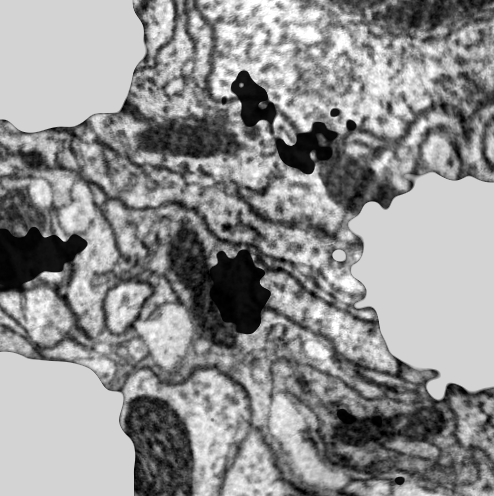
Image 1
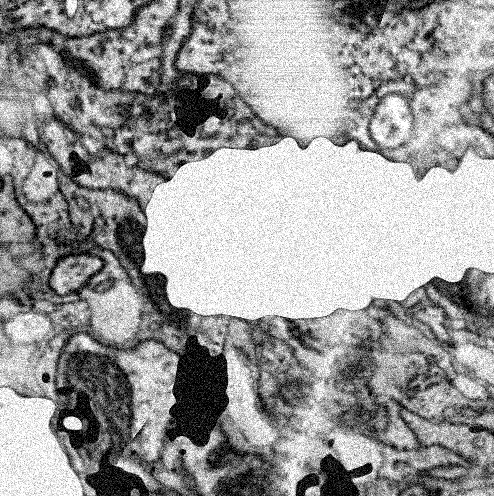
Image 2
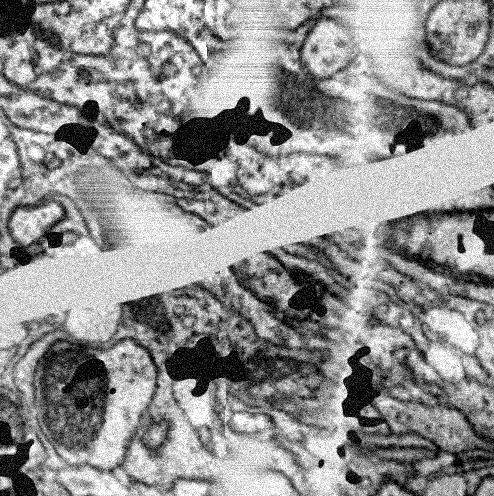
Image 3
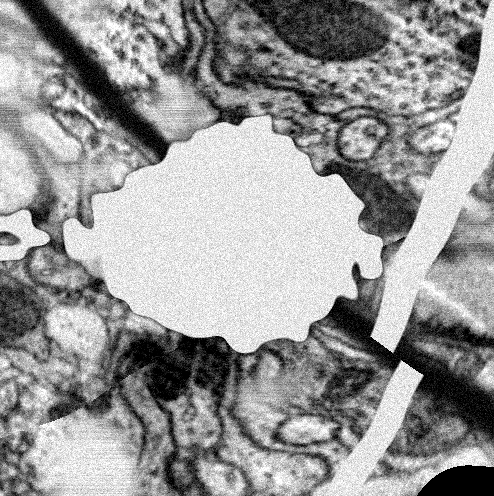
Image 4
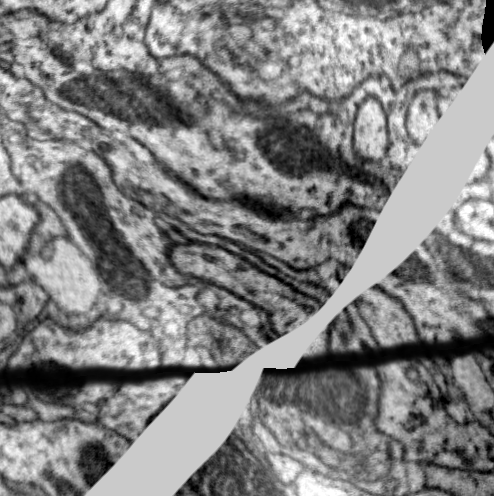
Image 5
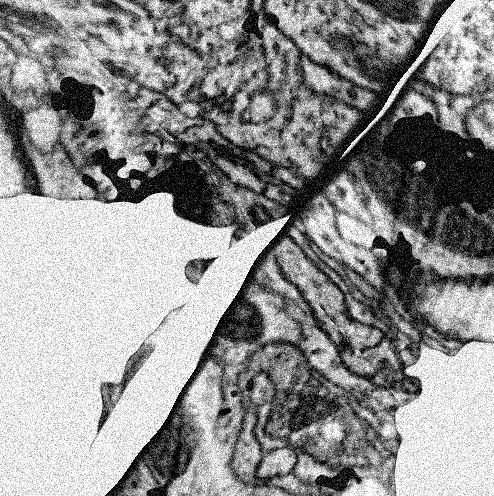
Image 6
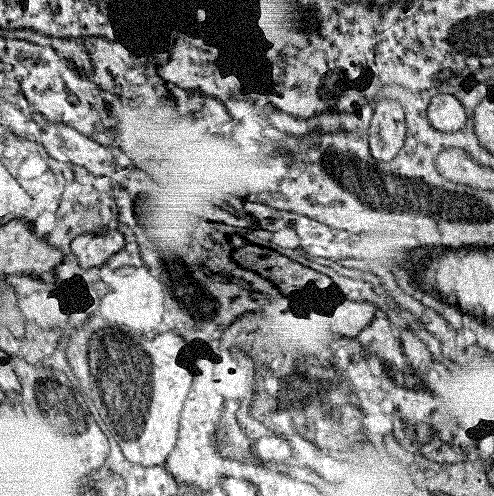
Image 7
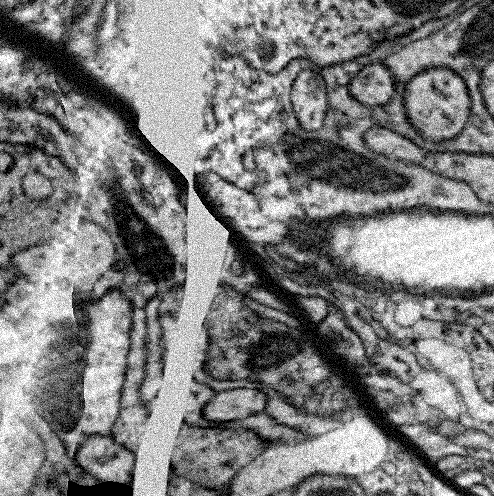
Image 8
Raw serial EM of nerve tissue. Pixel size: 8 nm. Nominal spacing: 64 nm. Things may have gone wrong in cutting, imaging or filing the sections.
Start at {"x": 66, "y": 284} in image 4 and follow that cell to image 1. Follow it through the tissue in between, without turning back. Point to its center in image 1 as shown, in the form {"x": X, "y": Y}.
{"x": 48, "y": 318}

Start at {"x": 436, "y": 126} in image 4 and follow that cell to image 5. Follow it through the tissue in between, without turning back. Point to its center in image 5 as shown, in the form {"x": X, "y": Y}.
{"x": 424, "y": 118}

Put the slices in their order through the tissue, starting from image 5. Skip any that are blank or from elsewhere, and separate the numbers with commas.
5, 1, 2, 3, 7, 6, 8, 4

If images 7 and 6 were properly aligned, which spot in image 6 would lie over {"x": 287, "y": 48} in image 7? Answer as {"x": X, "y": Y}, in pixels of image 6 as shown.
{"x": 356, "y": 5}

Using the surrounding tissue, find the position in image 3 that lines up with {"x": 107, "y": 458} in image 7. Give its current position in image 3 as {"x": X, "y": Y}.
{"x": 47, "y": 468}

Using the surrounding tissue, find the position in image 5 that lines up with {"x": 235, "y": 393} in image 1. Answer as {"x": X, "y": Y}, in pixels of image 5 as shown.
{"x": 144, "y": 349}

